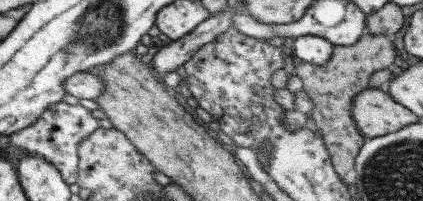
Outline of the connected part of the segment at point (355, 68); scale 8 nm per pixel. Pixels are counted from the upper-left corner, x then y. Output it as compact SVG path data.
M366 32L354 45L333 46L333 54L324 65L303 61L295 67L296 75L303 81L303 90L314 103L312 115L316 131L323 136L334 169L342 180L348 171L355 169L356 156L368 140L352 117L353 99L369 87L373 73L393 65L396 58L394 49L391 37Z

